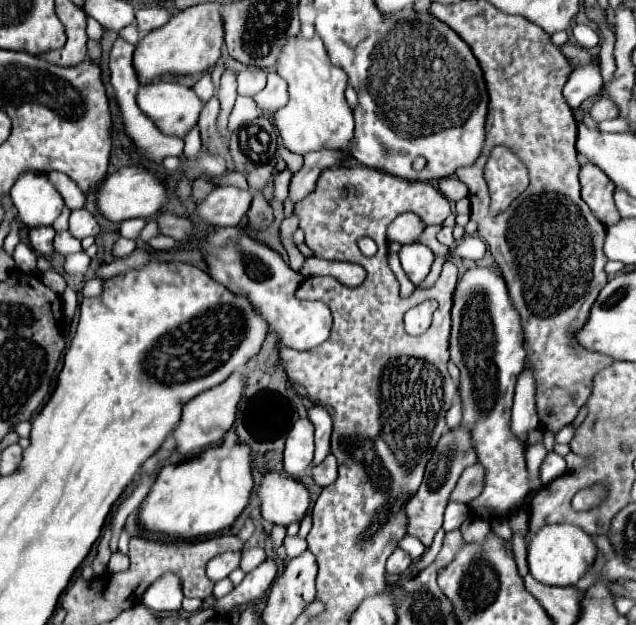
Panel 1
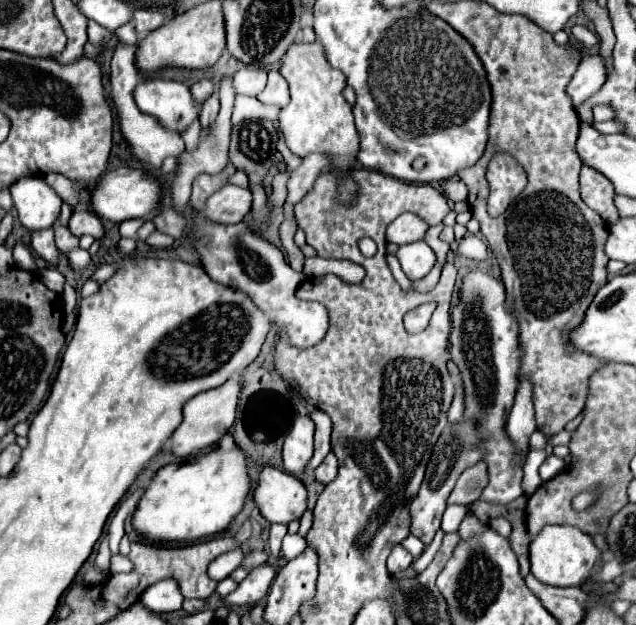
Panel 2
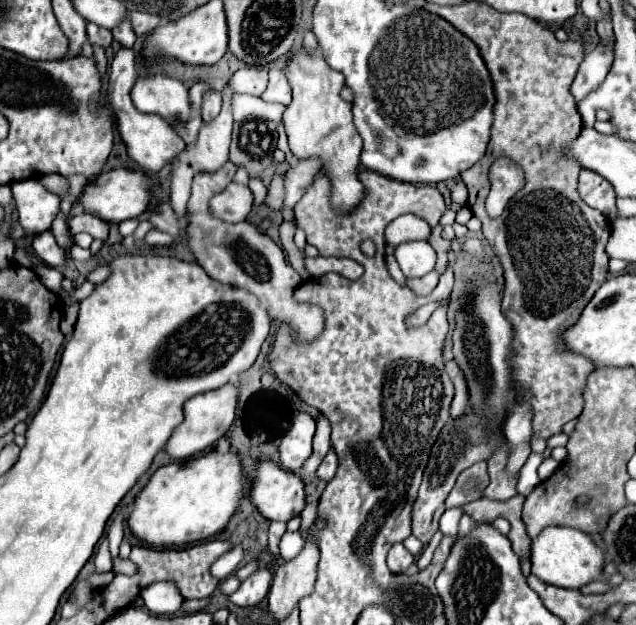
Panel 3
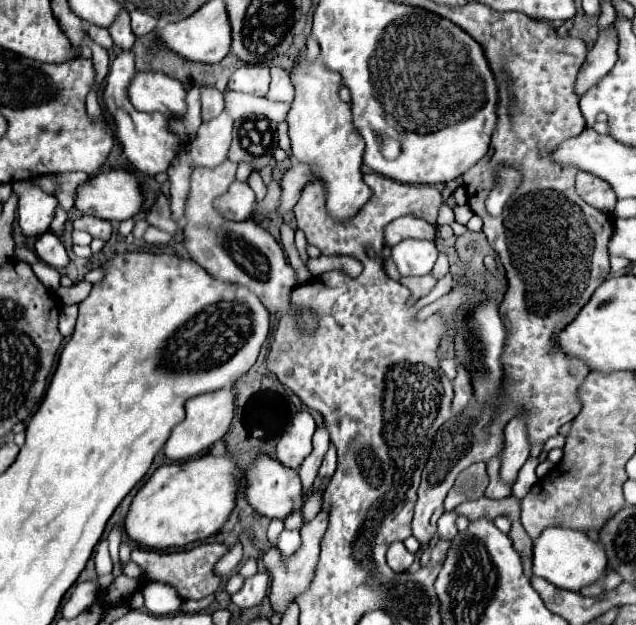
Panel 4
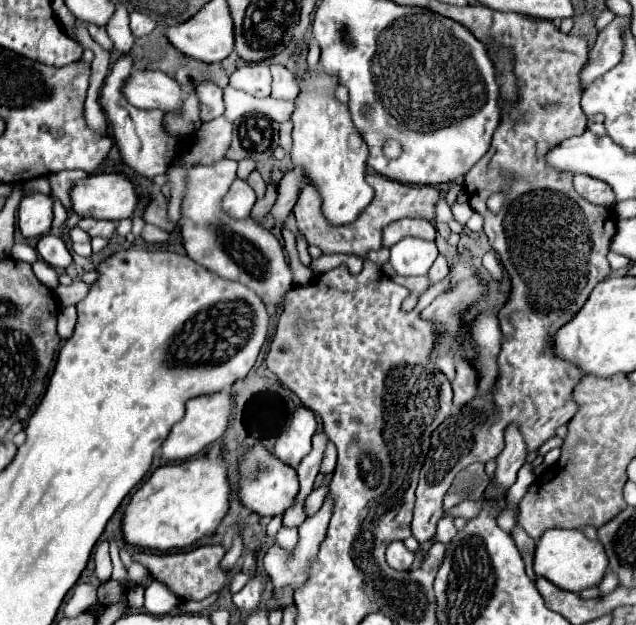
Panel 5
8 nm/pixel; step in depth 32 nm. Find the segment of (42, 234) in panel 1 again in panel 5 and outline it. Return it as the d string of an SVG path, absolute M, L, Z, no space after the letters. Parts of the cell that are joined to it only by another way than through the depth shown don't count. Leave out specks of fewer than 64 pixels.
M54 234L42 236L36 250L40 258L56 270L66 270L72 264L72 254L60 236L54 236Z

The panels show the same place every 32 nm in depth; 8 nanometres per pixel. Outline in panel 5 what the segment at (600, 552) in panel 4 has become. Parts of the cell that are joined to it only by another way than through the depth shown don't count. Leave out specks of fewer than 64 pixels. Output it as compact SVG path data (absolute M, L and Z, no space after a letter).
M546 530L544 536L536 542L534 554L534 572L562 590L582 592L600 584L608 568L608 556L598 540L588 540L580 530Z

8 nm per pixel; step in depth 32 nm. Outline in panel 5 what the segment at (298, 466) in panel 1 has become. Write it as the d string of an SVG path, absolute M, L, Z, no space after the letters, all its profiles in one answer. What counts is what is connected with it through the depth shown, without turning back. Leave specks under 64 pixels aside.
M306 406L296 408L296 412L292 414L290 426L276 438L274 454L282 462L296 468L300 460L310 452L312 448L310 440L316 434L316 428L318 428L318 422L316 422L314 412Z

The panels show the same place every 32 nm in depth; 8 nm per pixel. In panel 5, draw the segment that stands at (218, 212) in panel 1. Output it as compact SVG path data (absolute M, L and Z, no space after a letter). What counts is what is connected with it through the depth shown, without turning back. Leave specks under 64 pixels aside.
M236 178L228 190L228 194L222 200L222 208L232 218L246 218L256 202L256 194L252 186L246 180Z

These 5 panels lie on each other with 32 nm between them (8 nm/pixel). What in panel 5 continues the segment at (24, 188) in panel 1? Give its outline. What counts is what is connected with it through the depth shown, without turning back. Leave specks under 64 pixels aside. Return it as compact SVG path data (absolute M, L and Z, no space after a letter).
M28 194L18 208L18 228L24 238L38 238L50 232L52 200L46 194Z

